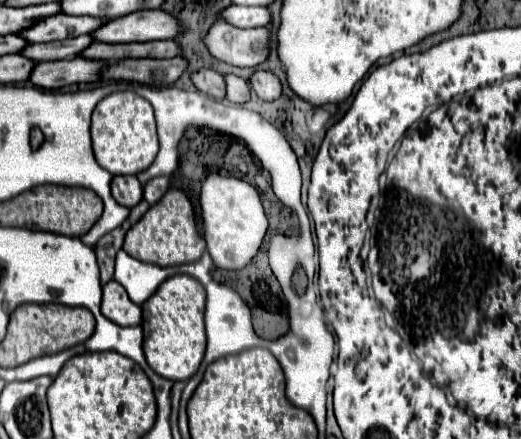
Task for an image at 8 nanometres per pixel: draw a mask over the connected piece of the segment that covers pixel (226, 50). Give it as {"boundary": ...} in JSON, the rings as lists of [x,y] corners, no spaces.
{"boundary":[[[218,22],[204,36],[204,46],[214,58],[226,64],[254,68],[268,56],[268,30],[266,28],[242,30]]]}

